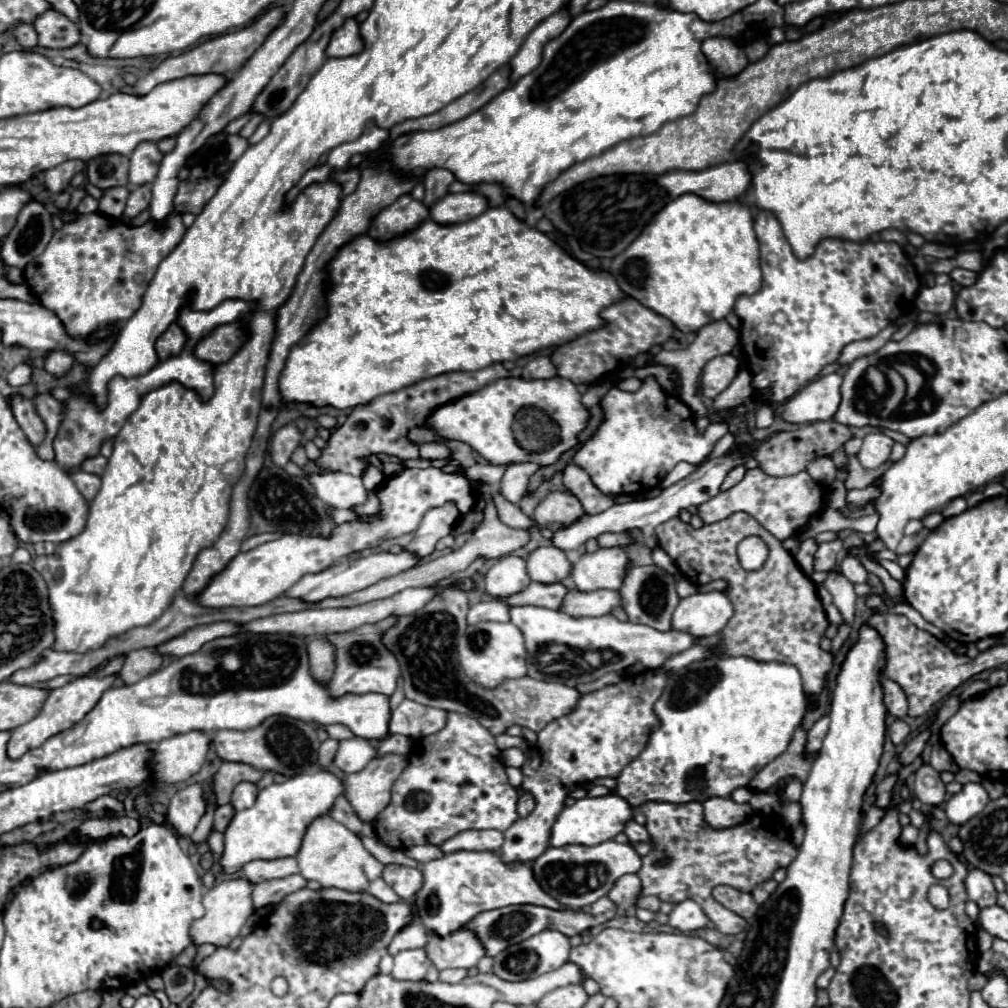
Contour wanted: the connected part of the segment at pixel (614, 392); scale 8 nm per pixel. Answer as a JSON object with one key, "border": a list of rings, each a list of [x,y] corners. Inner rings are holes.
{"border":[[[647,377],[637,393],[627,393],[617,387],[611,389],[601,399],[601,405],[605,409],[605,421],[577,451],[575,463],[591,475],[603,493],[645,495],[645,491],[657,487],[679,461],[699,465],[727,433],[727,423],[723,421],[711,423],[707,431],[699,435],[689,407],[679,399],[667,397],[653,377]]]}

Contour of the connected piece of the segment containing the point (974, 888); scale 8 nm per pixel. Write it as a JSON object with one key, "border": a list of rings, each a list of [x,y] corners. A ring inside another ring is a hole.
{"border":[[[971,869],[969,875],[965,877],[965,887],[967,887],[967,895],[969,901],[977,903],[979,909],[983,907],[991,907],[997,901],[997,891],[991,883],[991,877],[981,871],[981,869]]]}

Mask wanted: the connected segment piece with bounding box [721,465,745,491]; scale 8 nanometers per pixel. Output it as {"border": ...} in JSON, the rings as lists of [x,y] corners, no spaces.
{"border":[[[737,465],[737,467],[733,467],[733,469],[729,471],[729,477],[725,477],[725,481],[723,481],[721,489],[725,491],[725,489],[729,489],[729,487],[737,485],[737,483],[743,479],[743,475],[745,475],[745,467],[743,467],[743,465]]]}

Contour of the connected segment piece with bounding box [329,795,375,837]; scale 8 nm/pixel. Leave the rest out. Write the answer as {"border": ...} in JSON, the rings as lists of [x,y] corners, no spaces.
{"border":[[[341,795],[337,801],[335,801],[335,805],[333,805],[333,809],[331,809],[331,813],[329,813],[335,821],[339,821],[339,823],[343,823],[347,829],[351,829],[353,833],[357,833],[359,837],[375,837],[375,833],[373,833],[373,823],[365,823],[365,821],[361,821],[359,817],[357,817],[357,813],[353,811],[353,807],[349,805],[349,801]]]}

